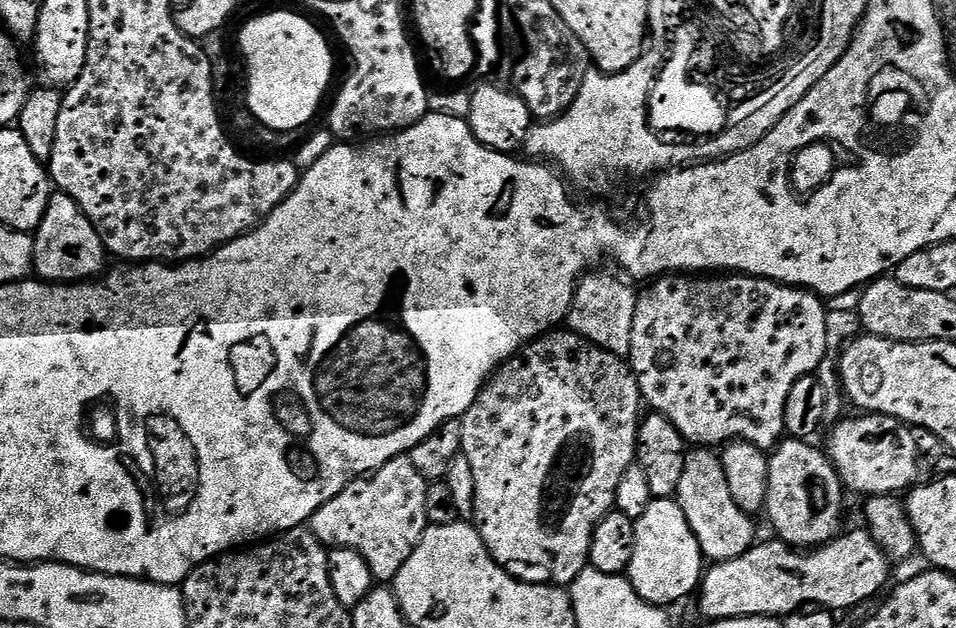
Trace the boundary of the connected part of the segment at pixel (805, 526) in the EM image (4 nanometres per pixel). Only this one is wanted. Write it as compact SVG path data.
M791 438L785 439L783 442L776 445L774 451L771 453L768 461L768 502L766 505L766 517L772 523L772 528L777 537L783 540L784 543L792 545L797 550L815 550L822 544L829 544L837 536L841 535L842 528L840 523L844 520L844 496L846 497L846 489L844 483L840 480L840 476L836 472L835 466L832 461L828 459L823 451L820 452L815 448L815 443L806 440L794 440Z

